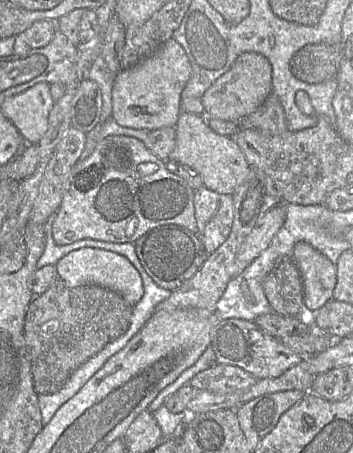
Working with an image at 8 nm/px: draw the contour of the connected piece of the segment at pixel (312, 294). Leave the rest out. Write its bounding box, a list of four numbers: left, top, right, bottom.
[292,242,336,312]

